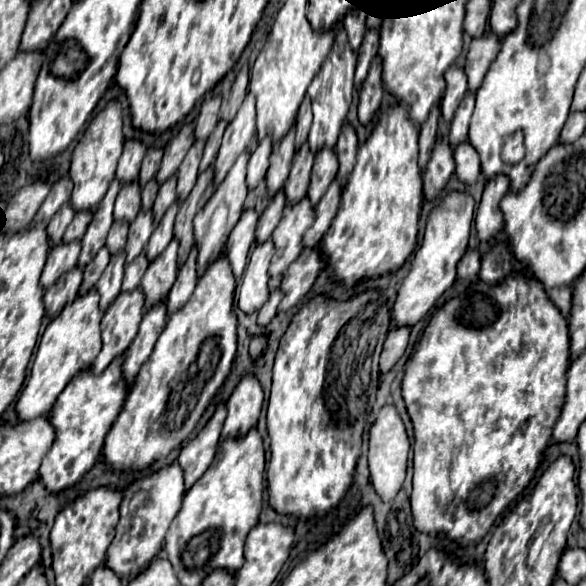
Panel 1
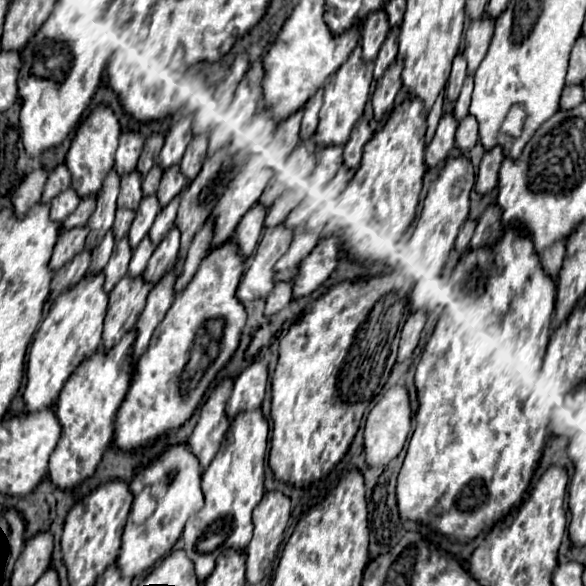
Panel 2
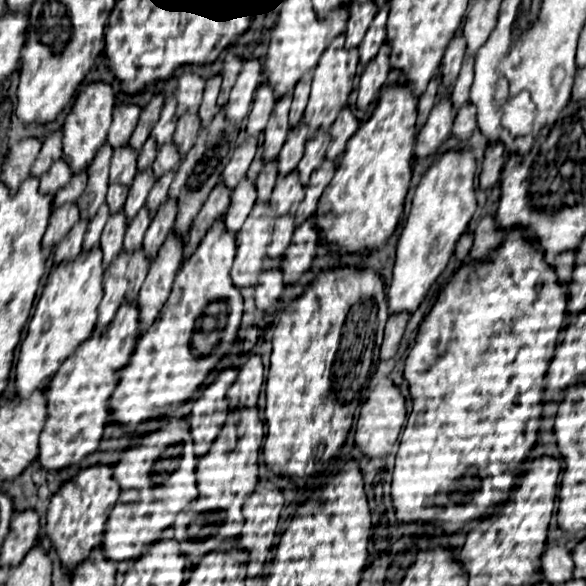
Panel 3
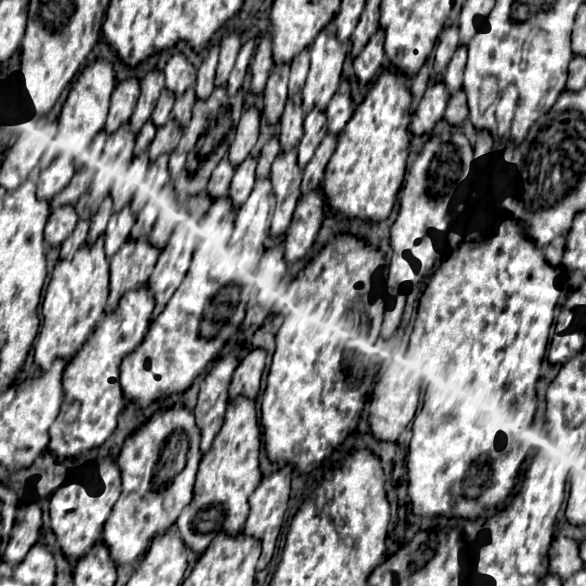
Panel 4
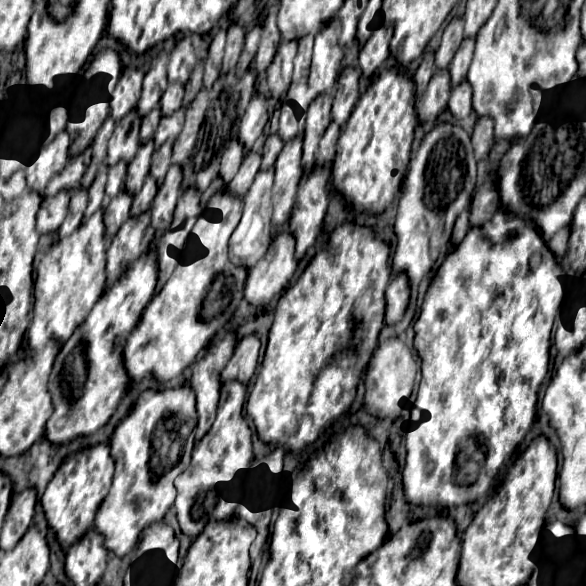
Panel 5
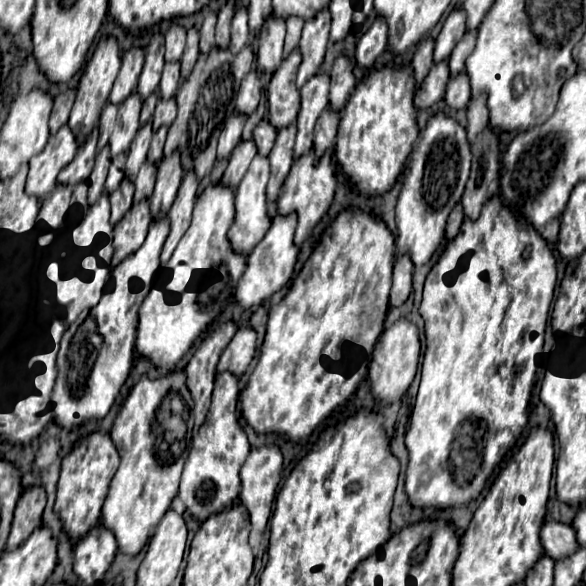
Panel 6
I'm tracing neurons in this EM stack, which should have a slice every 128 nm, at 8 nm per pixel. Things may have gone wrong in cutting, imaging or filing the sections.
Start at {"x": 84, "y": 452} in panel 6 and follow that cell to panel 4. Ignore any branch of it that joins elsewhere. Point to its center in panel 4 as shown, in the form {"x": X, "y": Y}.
{"x": 81, "y": 508}

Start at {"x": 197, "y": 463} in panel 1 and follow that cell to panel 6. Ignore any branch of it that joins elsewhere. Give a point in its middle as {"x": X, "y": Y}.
{"x": 200, "y": 373}

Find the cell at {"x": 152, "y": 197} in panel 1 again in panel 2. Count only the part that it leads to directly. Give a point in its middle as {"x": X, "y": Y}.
{"x": 151, "y": 183}

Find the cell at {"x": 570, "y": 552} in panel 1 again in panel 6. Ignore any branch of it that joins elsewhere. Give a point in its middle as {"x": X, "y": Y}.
{"x": 558, "y": 540}

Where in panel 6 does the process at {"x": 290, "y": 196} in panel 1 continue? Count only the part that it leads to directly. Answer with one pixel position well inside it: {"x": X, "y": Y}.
{"x": 284, "y": 96}

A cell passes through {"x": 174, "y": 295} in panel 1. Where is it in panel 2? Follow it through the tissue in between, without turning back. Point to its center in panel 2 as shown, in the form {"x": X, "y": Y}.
{"x": 202, "y": 244}

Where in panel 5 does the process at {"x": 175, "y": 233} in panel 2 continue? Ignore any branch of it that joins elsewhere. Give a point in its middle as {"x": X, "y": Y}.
{"x": 164, "y": 205}

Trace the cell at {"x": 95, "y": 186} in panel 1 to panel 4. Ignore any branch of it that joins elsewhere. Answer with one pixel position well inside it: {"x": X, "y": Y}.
{"x": 85, "y": 115}

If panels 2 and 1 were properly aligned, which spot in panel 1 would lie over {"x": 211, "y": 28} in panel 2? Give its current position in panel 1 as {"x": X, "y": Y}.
{"x": 222, "y": 25}

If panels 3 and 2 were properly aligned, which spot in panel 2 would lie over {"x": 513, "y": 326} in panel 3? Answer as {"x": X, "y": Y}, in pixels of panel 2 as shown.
{"x": 504, "y": 309}

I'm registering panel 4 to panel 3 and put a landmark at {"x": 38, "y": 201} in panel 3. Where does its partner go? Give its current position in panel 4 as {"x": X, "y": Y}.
{"x": 37, "y": 214}

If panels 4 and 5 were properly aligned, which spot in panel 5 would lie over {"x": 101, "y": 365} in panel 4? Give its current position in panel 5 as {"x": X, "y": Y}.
{"x": 96, "y": 362}

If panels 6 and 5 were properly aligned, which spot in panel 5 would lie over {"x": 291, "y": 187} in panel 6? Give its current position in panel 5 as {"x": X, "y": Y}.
{"x": 291, "y": 190}

